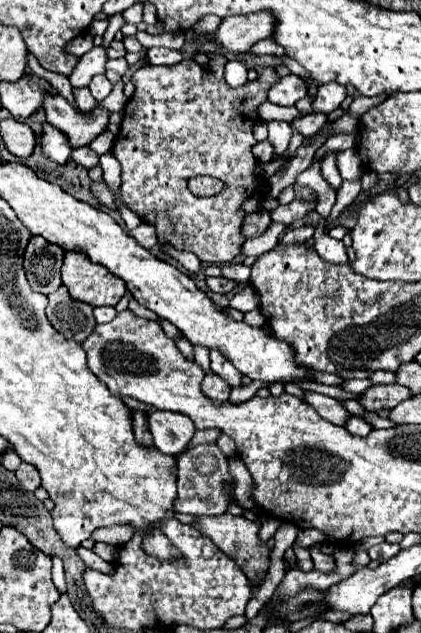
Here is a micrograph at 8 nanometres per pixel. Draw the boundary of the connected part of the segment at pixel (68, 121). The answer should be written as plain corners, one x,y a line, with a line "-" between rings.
59,94
47,96
43,110
47,112
47,122
67,136
71,148
91,144
91,140
95,140
101,132
107,130
111,116
111,112
103,106
93,108
93,112
81,114

